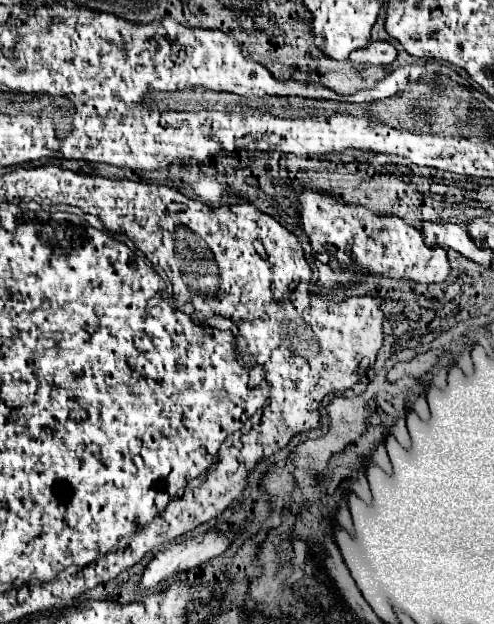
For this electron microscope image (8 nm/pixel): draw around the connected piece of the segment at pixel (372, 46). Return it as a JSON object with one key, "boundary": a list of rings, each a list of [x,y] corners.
{"boundary":[[[369,40],[365,48],[349,54],[353,66],[357,64],[373,64],[373,66],[387,66],[397,58],[397,48],[387,40]]]}

